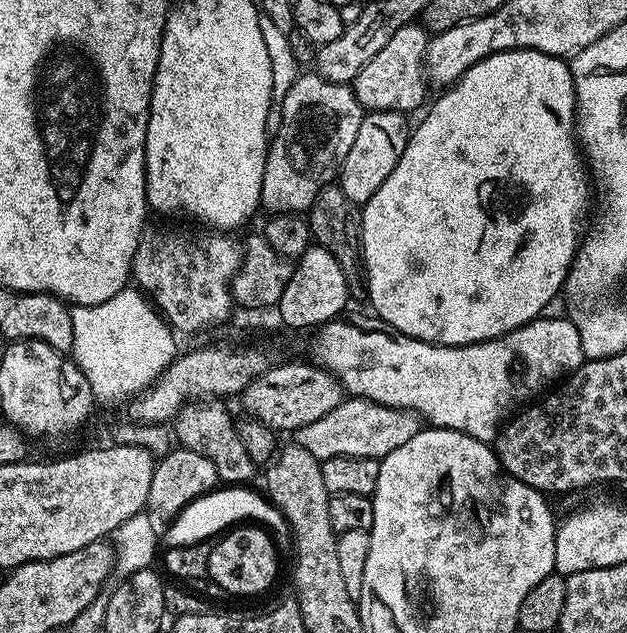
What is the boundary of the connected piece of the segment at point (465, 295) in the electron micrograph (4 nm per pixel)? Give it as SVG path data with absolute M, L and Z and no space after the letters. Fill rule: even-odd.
M518 48L512 52L498 52L489 58L485 58L481 62L477 62L473 66L469 66L469 70L465 70L465 74L461 74L461 78L456 84L450 85L446 90L438 93L439 97L435 101L430 101L429 107L426 109L427 117L420 122L419 125L410 129L407 145L401 154L401 158L397 162L397 166L393 166L393 174L389 174L389 178L385 178L385 182L381 182L381 190L377 190L377 194L373 194L373 198L369 198L367 203L361 208L361 243L363 246L363 267L365 269L365 296L371 299L371 304L375 307L374 315L378 319L385 321L390 328L396 328L401 334L412 336L418 340L424 340L430 344L443 344L447 348L449 346L461 346L462 344L480 344L482 340L495 340L498 336L509 334L513 330L517 330L521 326L525 326L531 320L537 320L540 316L548 311L547 303L554 298L558 292L564 291L567 276L571 272L571 264L575 260L575 253L581 243L581 231L579 232L579 219L587 212L587 199L591 196L592 185L589 183L589 168L585 163L584 157L581 155L580 145L577 143L577 129L575 127L575 87L573 86L573 74L571 73L571 65L564 57L550 56L544 52L538 52L532 48Z

